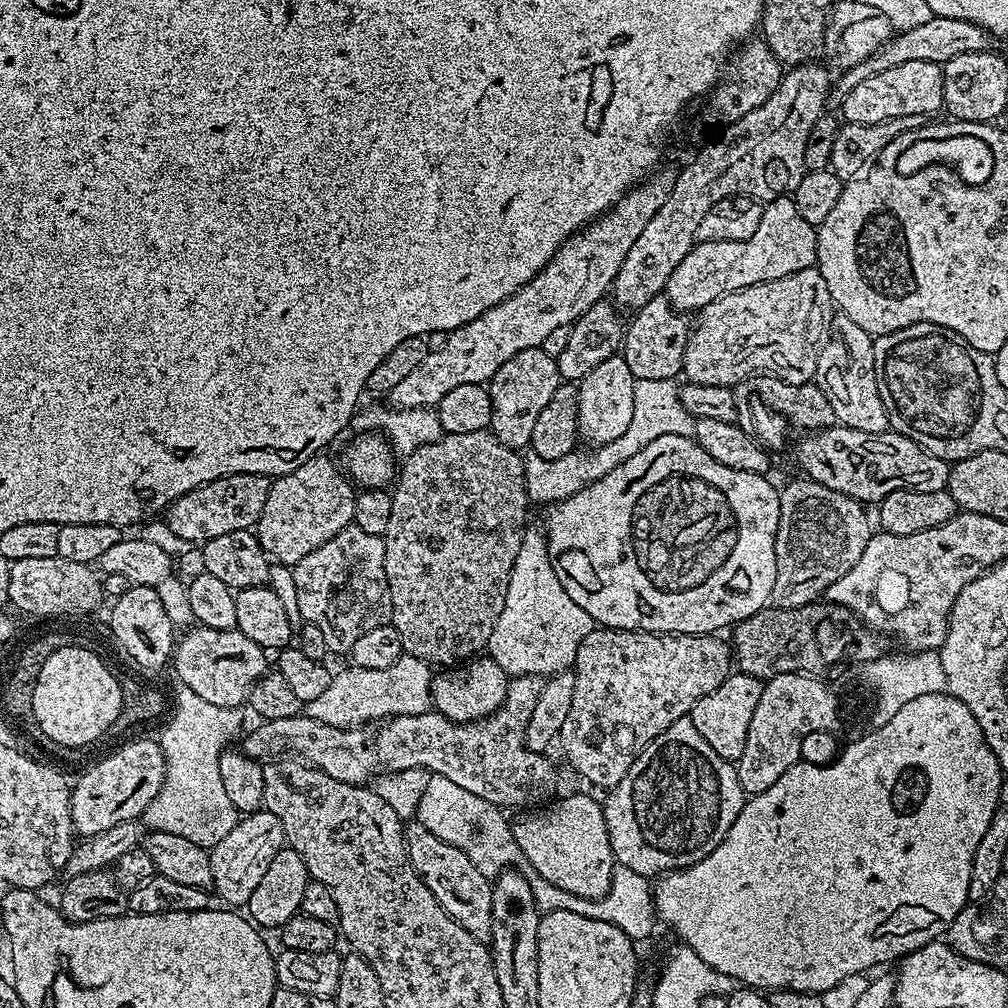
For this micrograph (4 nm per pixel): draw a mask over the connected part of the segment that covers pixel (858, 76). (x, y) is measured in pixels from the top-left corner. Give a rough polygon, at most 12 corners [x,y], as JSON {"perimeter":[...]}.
{"perimeter":[[932,16],[835,77],[827,103],[902,62],[943,65],[989,51],[989,32]]}

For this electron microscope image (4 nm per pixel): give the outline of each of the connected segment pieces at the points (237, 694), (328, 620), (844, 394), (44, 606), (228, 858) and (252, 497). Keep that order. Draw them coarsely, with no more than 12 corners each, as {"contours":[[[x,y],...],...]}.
{"contours":[[[189,627],[174,675],[216,706],[241,707],[269,671],[258,642]],[[350,523],[292,568],[303,623],[351,653],[391,621],[384,537]],[[837,315],[814,382],[837,421],[889,431],[874,337]],[[61,556],[8,565],[8,604],[32,616],[84,616],[102,580]],[[261,810],[210,848],[212,888],[229,909],[254,894],[285,844]],[[220,476],[182,494],[167,524],[191,542],[255,529],[267,476]]]}

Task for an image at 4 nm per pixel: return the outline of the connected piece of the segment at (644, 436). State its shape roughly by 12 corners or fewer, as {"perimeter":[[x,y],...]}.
{"perimeter":[[637,380],[630,426],[572,456],[529,451],[529,501],[555,502],[634,458],[662,434],[694,437],[695,418],[670,380]]}

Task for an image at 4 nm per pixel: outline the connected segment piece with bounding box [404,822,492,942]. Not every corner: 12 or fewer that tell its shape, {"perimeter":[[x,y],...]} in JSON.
{"perimeter":[[420,823],[414,870],[474,938],[492,938],[492,880]]}

